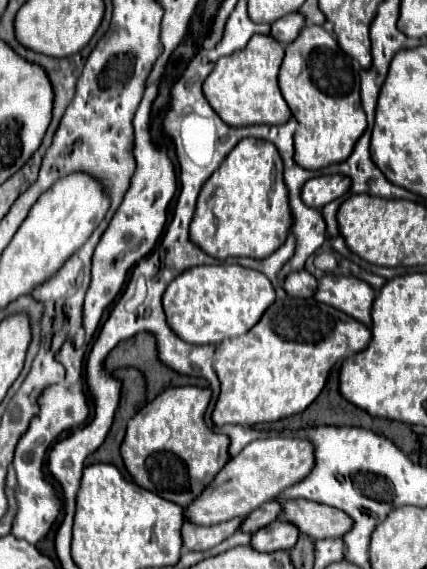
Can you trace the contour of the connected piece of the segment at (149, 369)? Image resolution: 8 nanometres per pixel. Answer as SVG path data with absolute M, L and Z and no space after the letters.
M151 332L135 334L131 340L121 342L109 356L107 356L107 370L117 370L123 366L133 366L141 370L147 378L147 400L153 400L169 386L183 386L183 384L197 384L197 378L177 374L169 366L159 360L157 354L157 340Z

